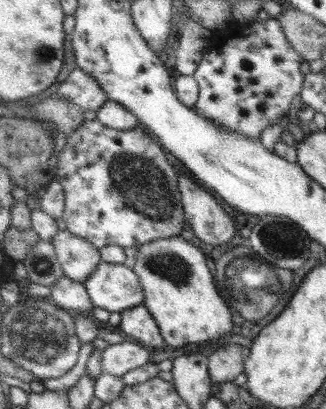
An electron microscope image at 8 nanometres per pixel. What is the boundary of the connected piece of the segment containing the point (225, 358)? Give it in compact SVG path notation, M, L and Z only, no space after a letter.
M226 344L208 359L208 375L214 383L232 382L244 370L245 349L240 344Z

